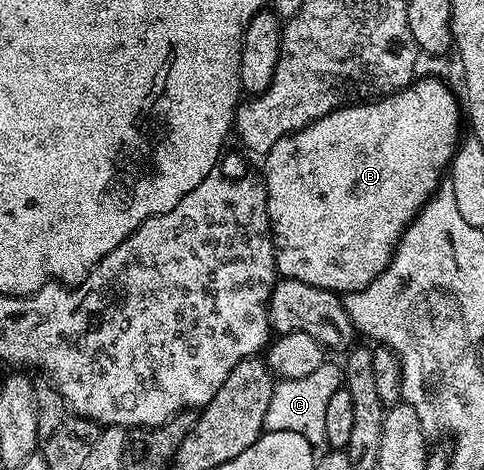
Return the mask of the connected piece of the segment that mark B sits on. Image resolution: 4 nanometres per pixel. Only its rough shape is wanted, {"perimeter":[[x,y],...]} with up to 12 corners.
{"perimeter":[[442,80],[264,158],[279,277],[368,287],[464,128]]}

